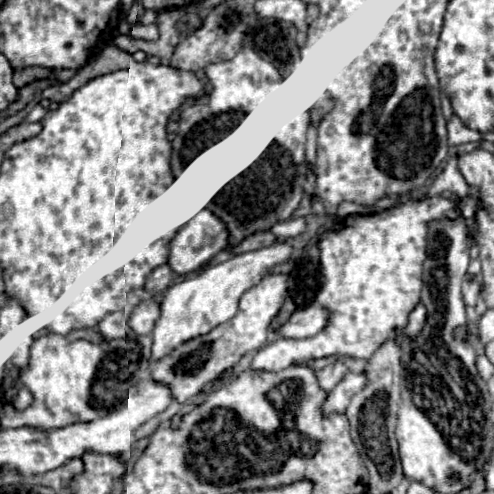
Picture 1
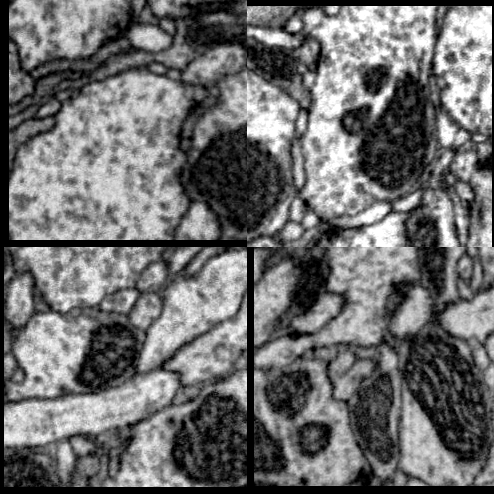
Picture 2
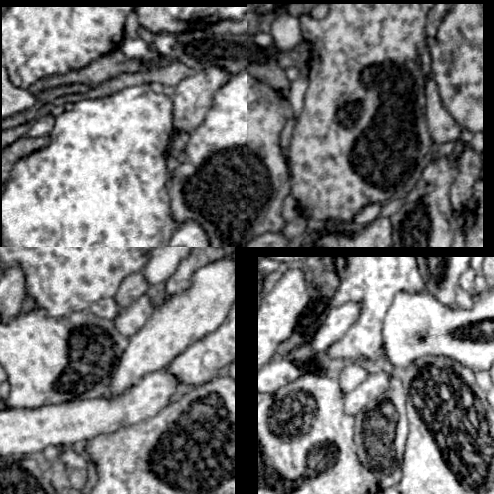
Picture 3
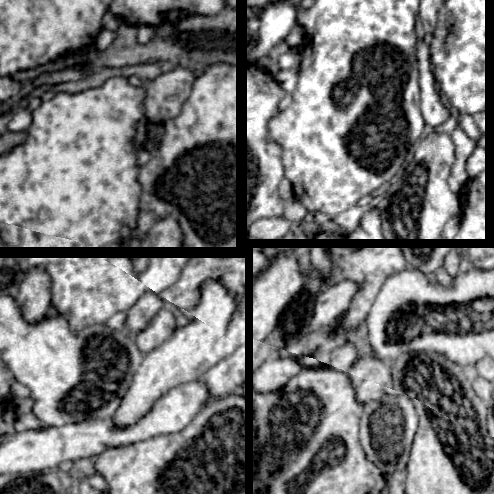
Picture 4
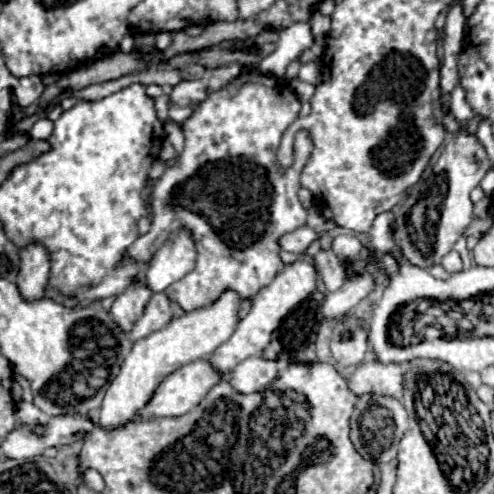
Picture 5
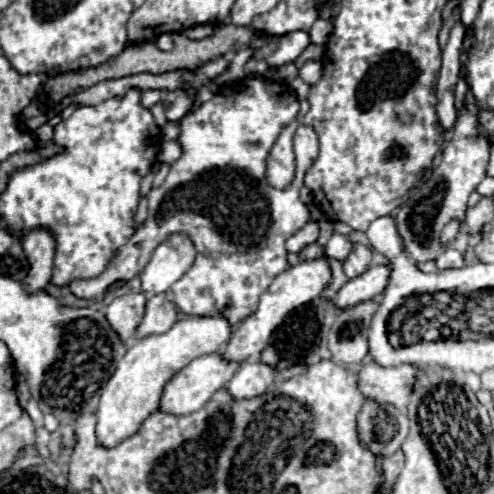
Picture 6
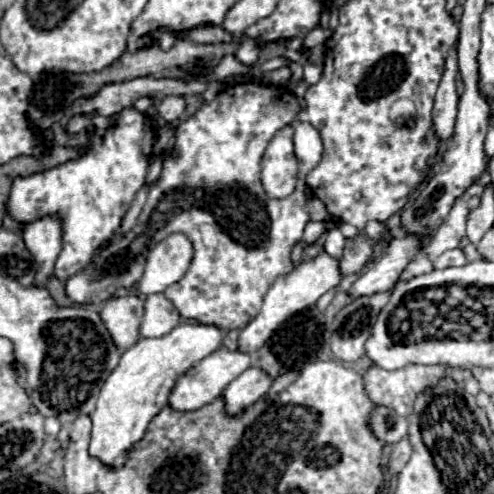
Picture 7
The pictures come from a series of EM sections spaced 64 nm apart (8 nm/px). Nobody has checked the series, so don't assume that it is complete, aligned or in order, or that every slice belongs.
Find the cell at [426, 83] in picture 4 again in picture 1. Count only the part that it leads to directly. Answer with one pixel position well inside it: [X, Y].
[457, 133]

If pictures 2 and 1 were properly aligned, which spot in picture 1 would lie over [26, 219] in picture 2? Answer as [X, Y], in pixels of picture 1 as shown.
[13, 229]

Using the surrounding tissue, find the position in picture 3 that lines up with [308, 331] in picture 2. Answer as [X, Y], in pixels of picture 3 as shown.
[311, 349]

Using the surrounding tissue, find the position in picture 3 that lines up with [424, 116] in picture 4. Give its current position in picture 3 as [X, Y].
[432, 131]

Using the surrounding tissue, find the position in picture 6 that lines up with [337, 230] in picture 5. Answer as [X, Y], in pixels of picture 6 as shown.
[337, 230]

